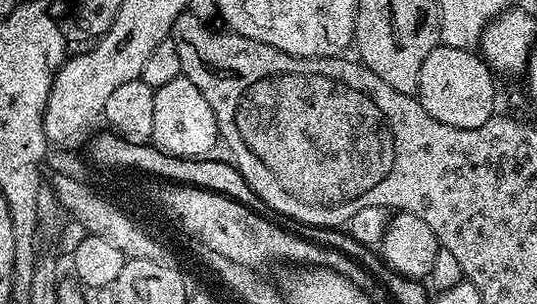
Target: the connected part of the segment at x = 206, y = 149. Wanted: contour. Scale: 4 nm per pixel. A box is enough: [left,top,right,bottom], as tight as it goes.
[152,75,220,158]

